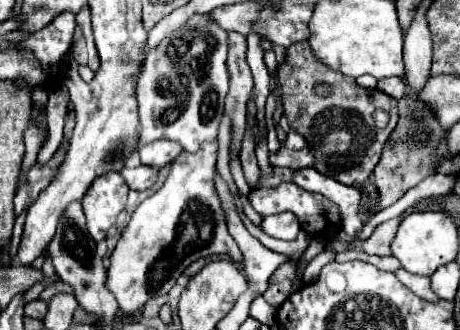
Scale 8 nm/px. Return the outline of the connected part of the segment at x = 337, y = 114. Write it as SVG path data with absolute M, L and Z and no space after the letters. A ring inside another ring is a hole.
M295 42L287 48L285 62L279 66L279 82L283 92L283 114L289 120L289 128L301 134L315 156L315 170L341 182L363 184L371 178L371 172L381 156L381 148L397 122L397 100L381 90L361 88L353 78L321 66L313 54L309 54L307 42ZM315 82L329 82L333 94L319 98L313 94ZM383 108L391 120L385 128L377 128L373 122L373 110Z

